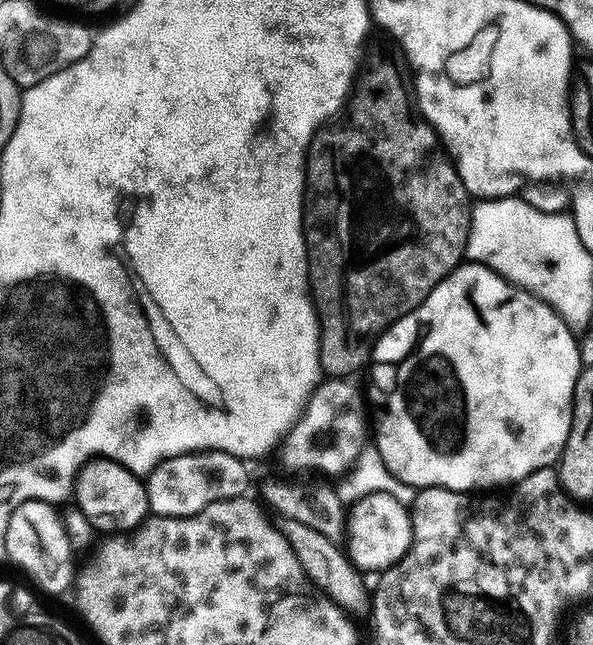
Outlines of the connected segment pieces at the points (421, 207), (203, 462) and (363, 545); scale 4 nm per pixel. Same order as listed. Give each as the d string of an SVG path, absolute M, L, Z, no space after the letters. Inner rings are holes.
M368 60L365 64L363 61L354 76L352 91L342 115L327 121L312 135L304 170L304 245L308 248L308 286L316 306L316 319L320 322L320 366L329 377L345 378L360 372L363 364L367 365L372 360L373 342L395 320L402 319L416 309L431 294L434 286L441 284L465 259L472 217L470 197L462 178L456 173L456 165L443 151L435 152L435 148L438 148L436 132L414 107L409 85L408 88L404 85L399 70L388 60Z
M188 452L185 456L171 456L169 460L163 460L153 472L148 473L146 477L146 487L148 489L148 507L157 516L193 516L198 514L198 510L206 510L206 506L210 506L210 502L222 502L223 500L229 500L230 498L238 498L245 495L249 490L248 488L248 468L243 459L239 456L231 456L225 452Z
M366 493L347 509L346 551L352 565L365 574L379 574L394 566L412 544L412 518L409 509L388 493Z

